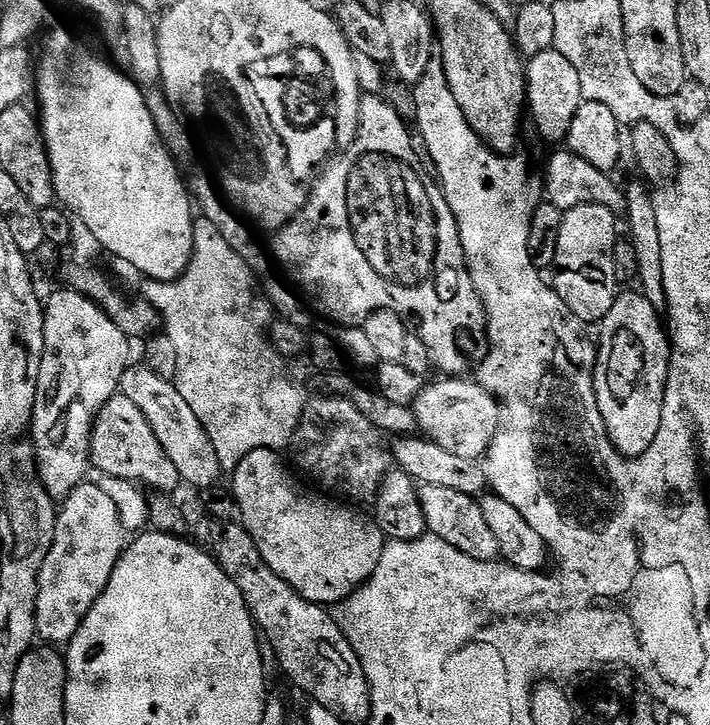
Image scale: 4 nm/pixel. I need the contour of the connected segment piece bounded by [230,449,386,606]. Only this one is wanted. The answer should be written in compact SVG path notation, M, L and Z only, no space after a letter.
M271 449L255 451L244 458L231 473L230 491L240 507L240 524L250 534L254 546L258 546L258 554L266 558L266 566L270 566L270 570L274 570L274 574L278 574L278 578L286 581L298 595L311 604L343 605L348 597L356 595L378 570L378 562L382 558L386 543L384 531L369 517L367 520L366 517L359 516L355 507L345 506L324 494L307 496L276 456L279 455Z

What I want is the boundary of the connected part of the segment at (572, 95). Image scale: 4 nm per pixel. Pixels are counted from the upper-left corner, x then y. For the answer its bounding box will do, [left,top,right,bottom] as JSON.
[526,50,585,146]

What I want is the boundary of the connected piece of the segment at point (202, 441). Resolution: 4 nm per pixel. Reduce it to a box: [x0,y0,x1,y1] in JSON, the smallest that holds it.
[119,366,222,490]

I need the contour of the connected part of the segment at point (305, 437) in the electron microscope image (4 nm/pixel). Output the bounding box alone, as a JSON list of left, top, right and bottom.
[294,395,394,505]

